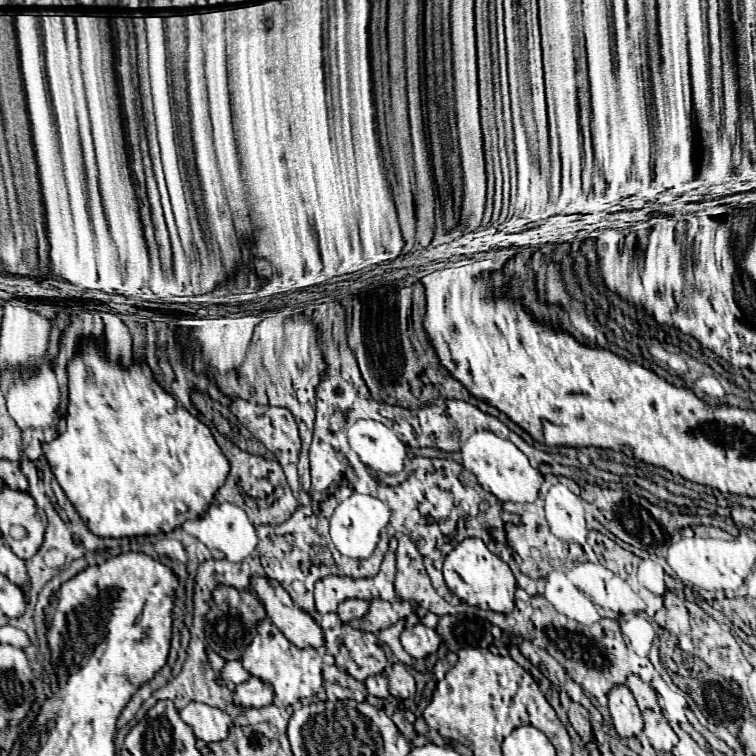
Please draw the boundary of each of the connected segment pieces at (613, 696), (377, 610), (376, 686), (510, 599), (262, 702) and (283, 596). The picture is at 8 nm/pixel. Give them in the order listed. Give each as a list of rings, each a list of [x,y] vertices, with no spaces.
[[[625,684],[615,686],[609,694],[609,712],[619,736],[639,736],[643,732],[641,710]]]
[[[373,600],[369,612],[361,618],[361,628],[367,632],[381,632],[389,626],[393,626],[397,620],[406,618],[413,612],[410,602],[395,600],[395,602],[383,602],[383,600]]]
[[[375,674],[371,678],[365,680],[365,686],[369,690],[369,694],[373,696],[379,696],[379,698],[387,698],[389,696],[389,686],[387,686],[387,678],[383,674]]]
[[[465,538],[463,542],[459,542],[445,558],[443,576],[447,588],[469,606],[501,614],[509,614],[515,608],[515,576],[511,568],[499,556],[495,556],[481,538]]]
[[[249,678],[247,682],[239,684],[235,694],[233,694],[233,700],[237,706],[243,706],[243,708],[263,708],[267,704],[271,704],[273,700],[273,688],[263,684],[259,678]]]
[[[255,578],[253,590],[261,598],[271,622],[285,634],[289,642],[299,648],[315,650],[325,646],[319,624],[307,612],[303,612],[277,582],[267,578]]]

